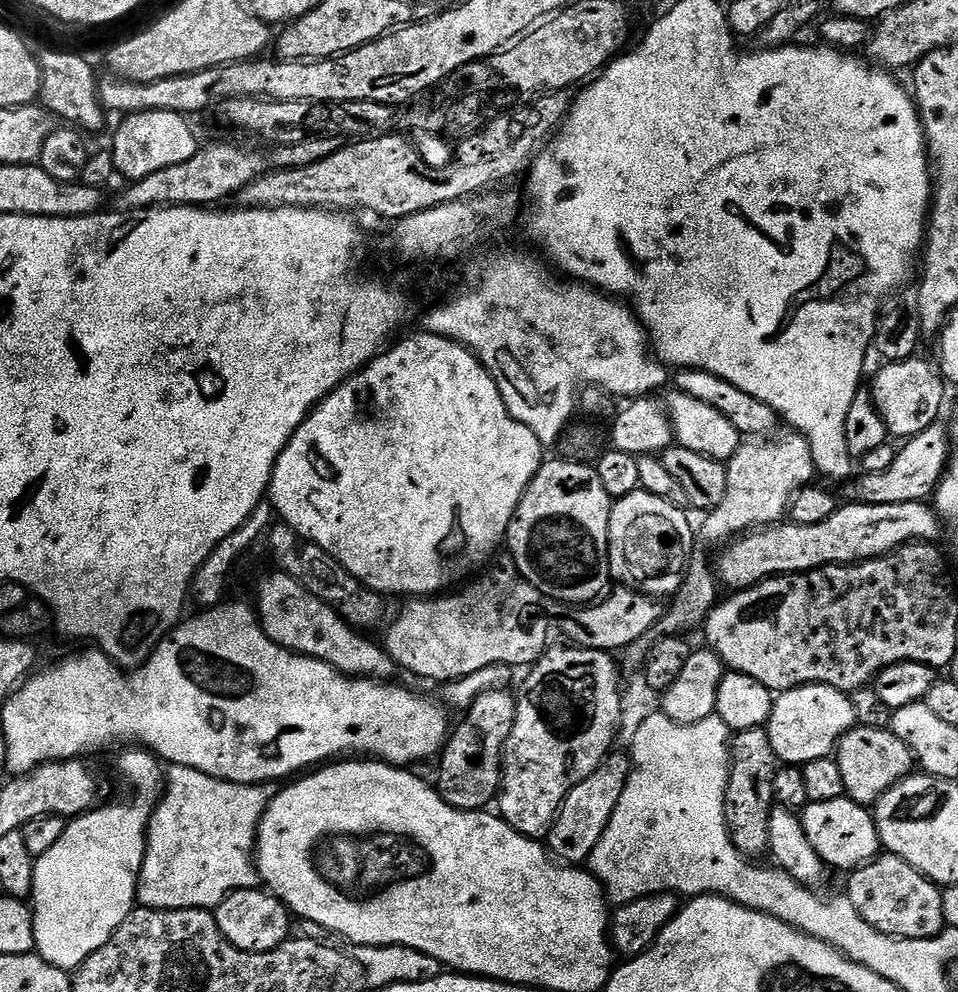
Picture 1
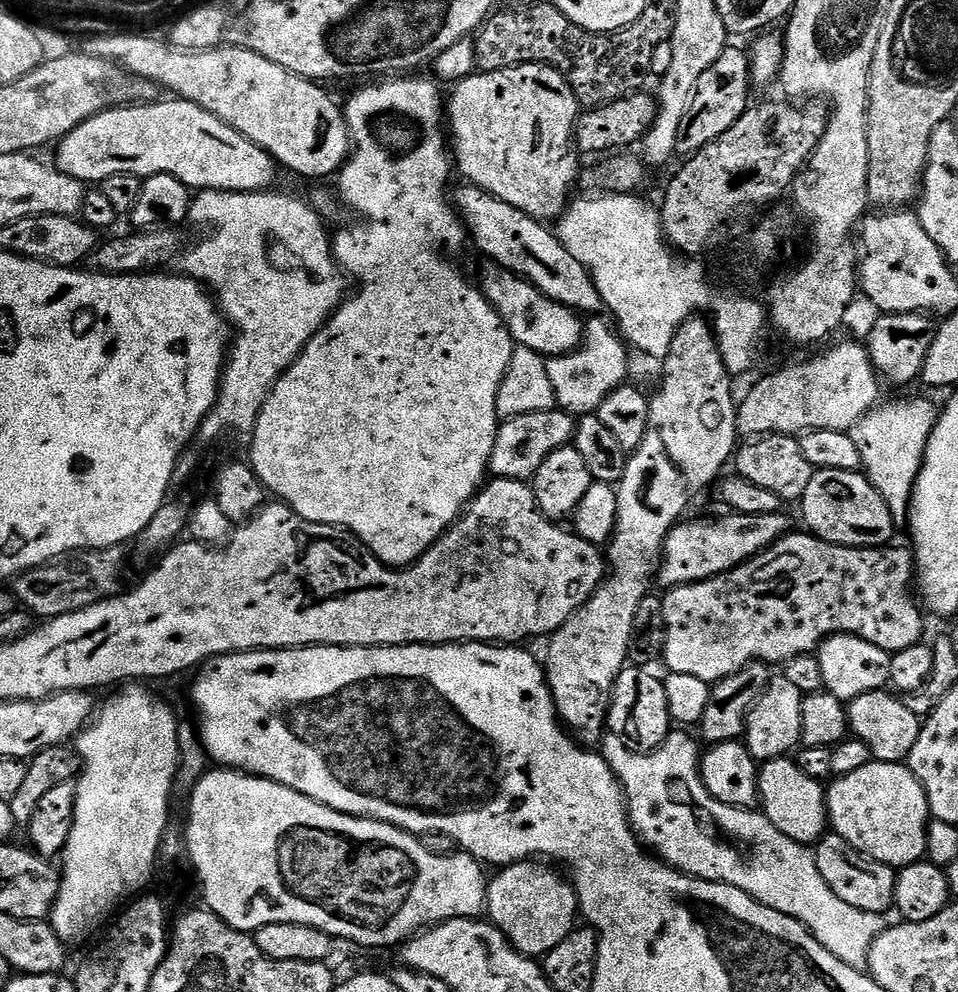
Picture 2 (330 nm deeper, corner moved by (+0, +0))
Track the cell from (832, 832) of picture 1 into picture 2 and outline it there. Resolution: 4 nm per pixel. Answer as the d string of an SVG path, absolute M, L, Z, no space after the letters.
M795 759L770 760L760 768L760 804L766 819L799 844L815 845L829 827L825 785L802 774Z

